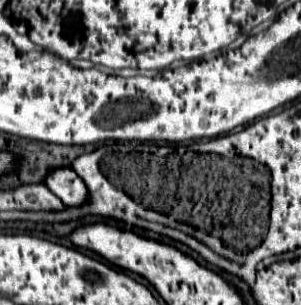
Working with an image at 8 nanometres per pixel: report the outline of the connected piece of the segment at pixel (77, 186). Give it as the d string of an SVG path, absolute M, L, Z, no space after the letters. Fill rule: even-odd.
M71 168L53 170L47 176L45 184L67 206L83 206L83 204L89 202L89 190L87 190L85 182Z

